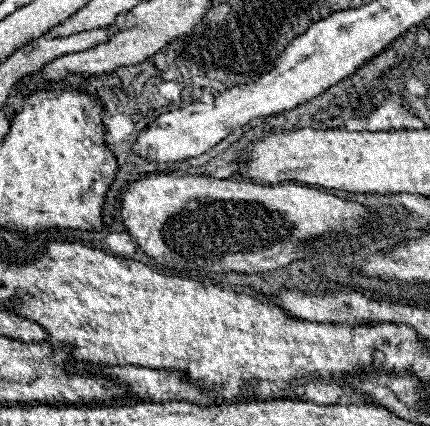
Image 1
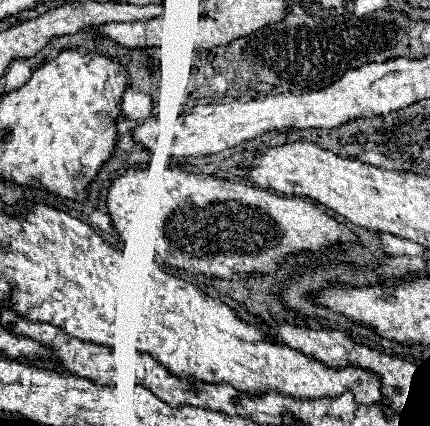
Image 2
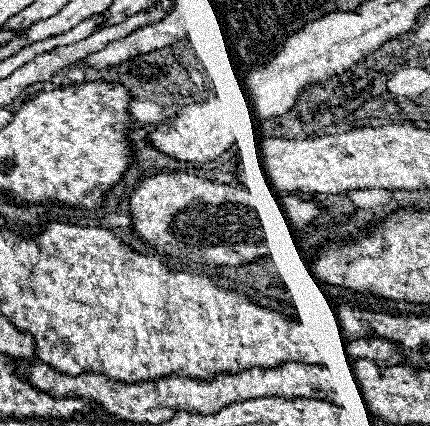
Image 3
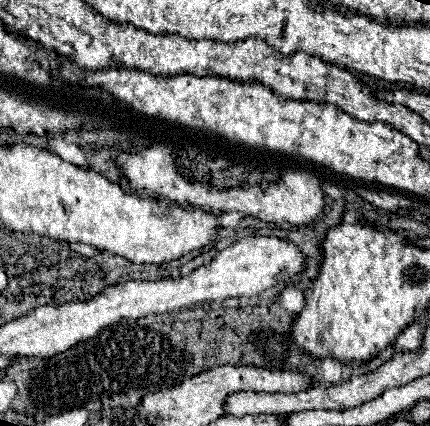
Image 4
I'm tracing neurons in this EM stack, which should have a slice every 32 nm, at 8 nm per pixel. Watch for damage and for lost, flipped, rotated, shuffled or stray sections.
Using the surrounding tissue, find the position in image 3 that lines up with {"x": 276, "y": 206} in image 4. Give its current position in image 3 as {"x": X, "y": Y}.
{"x": 179, "y": 191}

